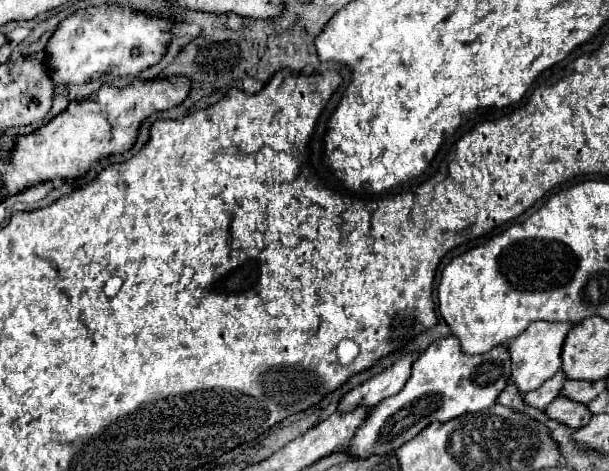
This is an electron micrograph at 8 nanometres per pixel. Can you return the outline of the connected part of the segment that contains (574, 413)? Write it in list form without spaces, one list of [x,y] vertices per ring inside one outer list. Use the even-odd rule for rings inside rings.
[[[560,398],[552,400],[544,412],[548,418],[552,418],[568,428],[582,428],[592,418],[592,414],[588,412],[588,408],[584,404],[576,404],[572,400],[560,400]]]

